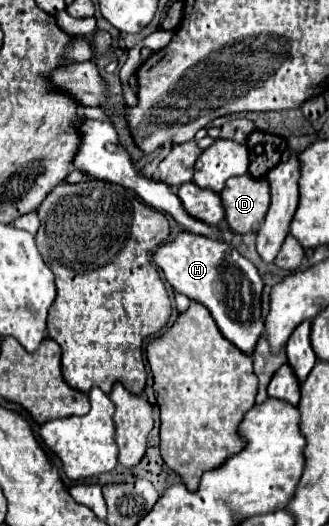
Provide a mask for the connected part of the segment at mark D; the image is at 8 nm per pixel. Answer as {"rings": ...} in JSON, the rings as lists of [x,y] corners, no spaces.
{"rings":[[[240,175],[232,177],[226,181],[226,187],[220,193],[222,207],[224,207],[224,219],[228,221],[228,227],[234,233],[250,233],[254,231],[260,221],[264,219],[268,205],[270,205],[270,187],[266,179],[252,179],[250,175]]]}

